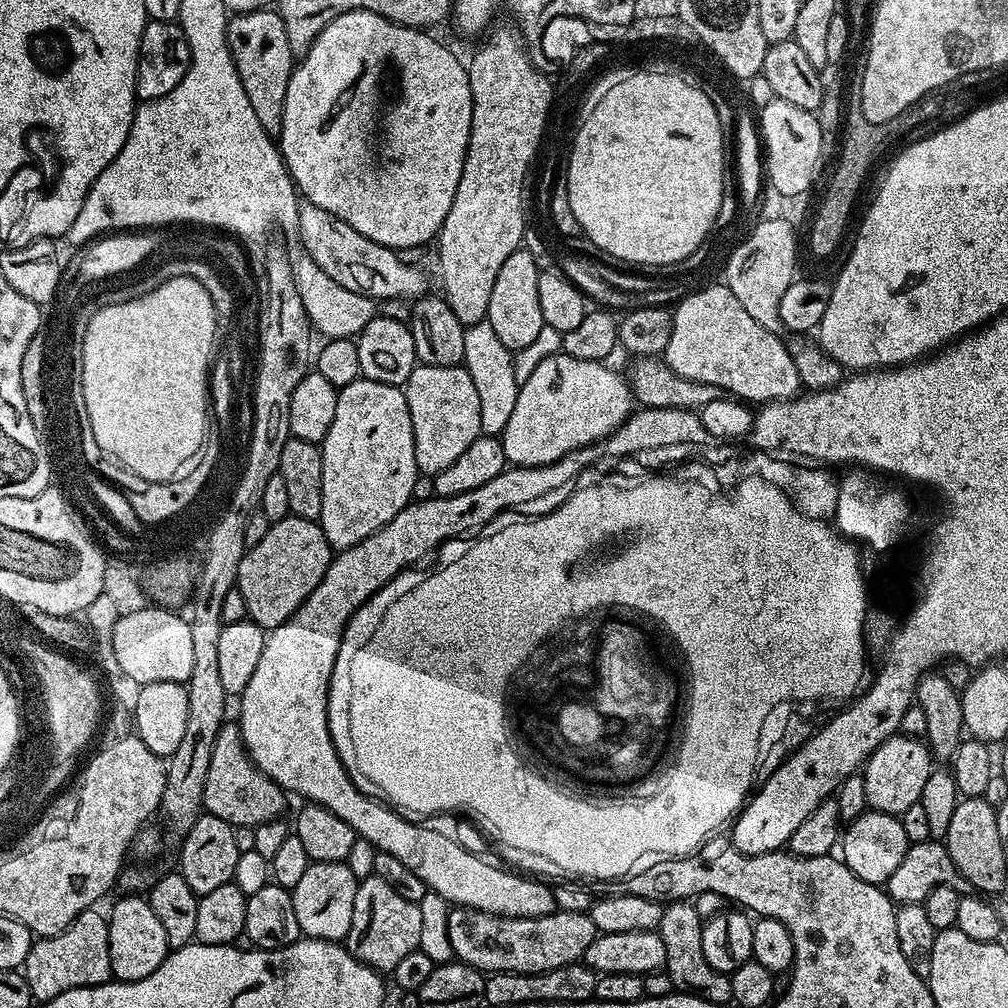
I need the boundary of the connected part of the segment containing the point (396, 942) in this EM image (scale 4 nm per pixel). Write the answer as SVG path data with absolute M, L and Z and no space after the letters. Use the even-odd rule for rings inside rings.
M375 874L357 883L351 926L344 940L356 960L382 974L393 973L402 958L419 949L421 934L422 914L419 904L402 898L388 882Z

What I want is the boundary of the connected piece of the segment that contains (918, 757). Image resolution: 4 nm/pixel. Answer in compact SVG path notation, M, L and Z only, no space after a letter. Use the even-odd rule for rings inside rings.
M903 734L891 736L879 744L862 769L867 807L899 818L907 808L920 803L926 778L930 778L933 770L934 759L923 739Z

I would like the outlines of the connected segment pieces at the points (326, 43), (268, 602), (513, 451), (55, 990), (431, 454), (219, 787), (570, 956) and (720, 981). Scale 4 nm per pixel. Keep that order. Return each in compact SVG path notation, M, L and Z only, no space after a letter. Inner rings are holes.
M344 12L334 18L334 22L330 22L330 26L322 30L322 34L318 34L303 59L293 67L290 86L286 86L286 106L282 110L282 130L278 137L278 147L284 158L284 165L288 167L288 175L292 177L292 183L307 203L354 226L358 234L397 250L416 248L427 240L437 239L446 214L450 214L450 206L458 190L458 178L462 178L462 166L472 125L472 95L465 61L460 61L446 45L439 44L434 37L428 35L432 34L419 28L392 24L373 12Z
M289 514L269 523L262 542L251 545L238 566L236 589L244 599L247 619L265 630L282 626L310 598L314 586L322 582L333 555L334 550L317 521Z
M562 350L539 362L530 378L519 385L514 410L502 433L504 453L509 465L537 468L543 464L552 464L568 452L587 448L611 436L632 415L634 399L629 381L608 366L598 360L586 362L582 358L570 358Z
M87 908L68 924L66 931L37 939L33 943L22 965L22 974L30 986L33 1001L53 1000L58 998L58 994L66 994L66 990L93 988L113 979L108 921L105 913L96 911L100 910Z
M420 364L403 385L410 406L410 422L414 426L414 458L417 473L434 477L482 435L481 403L477 387L463 366L430 366Z
M226 722L214 738L214 754L210 754L210 770L206 770L203 811L233 828L257 828L260 824L279 821L284 815L286 793L244 751L240 725Z
M459 906L448 913L448 933L453 957L485 974L538 974L575 964L583 961L590 942L598 934L588 912L557 910L542 918L514 918Z
M673 900L667 905L662 914L659 926L662 946L666 946L666 962L664 968L672 979L672 987L685 993L700 996L703 1000L724 1006L732 1000L730 979L725 973L714 970L710 962L706 962L706 954L702 954L702 918L696 912L695 903L687 900Z

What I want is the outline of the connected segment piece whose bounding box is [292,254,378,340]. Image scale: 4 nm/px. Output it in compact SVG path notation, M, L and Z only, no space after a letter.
M307 254L295 257L292 273L298 286L298 294L302 298L302 306L312 321L313 329L319 335L321 332L321 337L330 340L359 337L360 331L377 315L378 308L371 296L363 296L346 290L346 286L338 286L338 282L334 282L334 278L330 278L330 274L326 274Z

